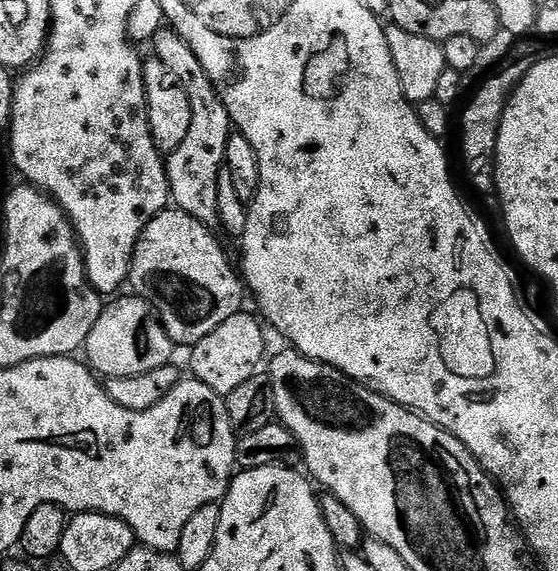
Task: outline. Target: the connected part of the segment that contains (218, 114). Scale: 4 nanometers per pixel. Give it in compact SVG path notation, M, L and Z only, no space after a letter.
M162 27L153 36L152 49L152 56L165 64L170 78L179 83L179 88L187 95L187 103L193 112L187 136L173 153L168 154L165 162L172 204L192 217L216 218L219 211L219 175L225 164L225 148L231 132L229 112L227 107L223 107L223 99L211 83L207 71L203 71L203 63L195 59L195 51L179 39L174 29Z

